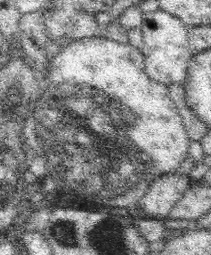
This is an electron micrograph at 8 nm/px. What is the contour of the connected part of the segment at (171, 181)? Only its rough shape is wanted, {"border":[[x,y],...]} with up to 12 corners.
{"border":[[162,175],[138,205],[147,218],[163,220],[191,179]]}

